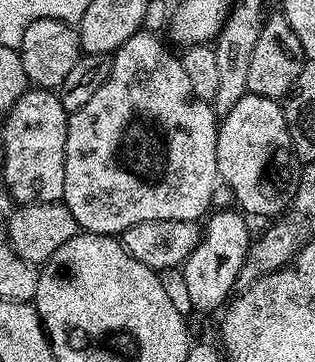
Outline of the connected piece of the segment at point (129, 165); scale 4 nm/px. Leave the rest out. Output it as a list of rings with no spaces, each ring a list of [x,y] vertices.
[[[139,31],[111,54],[112,66],[106,83],[102,83],[97,93],[83,107],[78,107],[78,111],[71,113],[68,119],[63,202],[67,205],[70,215],[74,215],[77,226],[86,233],[122,235],[126,227],[134,227],[134,223],[146,223],[150,219],[199,222],[213,208],[212,196],[216,193],[216,185],[218,186],[218,131],[220,130],[218,114],[209,102],[198,99],[198,95],[194,95],[194,90],[190,88],[190,78],[182,68],[180,57],[172,54],[154,34],[146,32]]]

